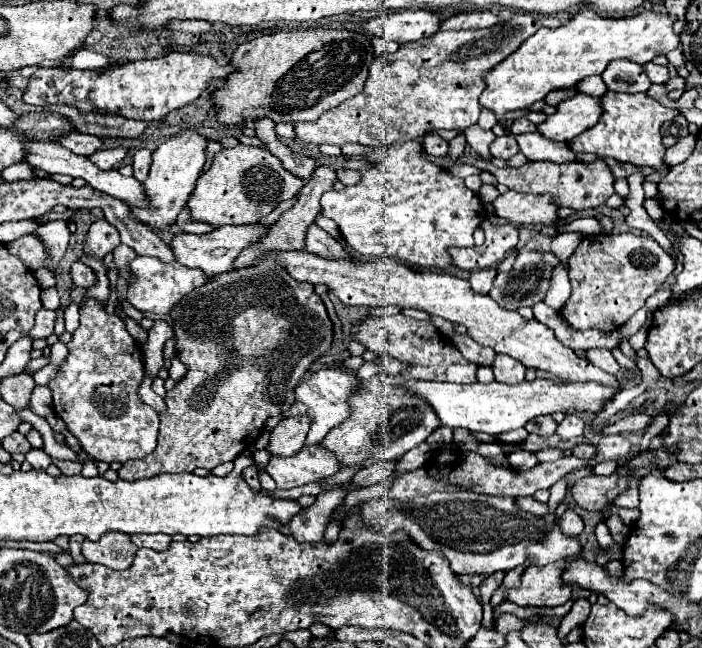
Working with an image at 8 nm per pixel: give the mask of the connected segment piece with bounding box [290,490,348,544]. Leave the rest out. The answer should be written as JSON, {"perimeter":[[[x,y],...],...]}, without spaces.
{"perimeter":[[[330,490],[324,492],[316,498],[316,502],[308,508],[304,508],[304,512],[300,512],[298,516],[292,518],[290,522],[290,530],[292,536],[296,538],[296,542],[320,542],[328,524],[328,516],[334,512],[334,508],[344,500],[344,496],[348,494],[348,490]]]}

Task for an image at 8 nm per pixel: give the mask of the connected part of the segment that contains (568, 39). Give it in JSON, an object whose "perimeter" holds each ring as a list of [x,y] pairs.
{"perimeter":[[[580,8],[570,22],[558,28],[540,28],[522,46],[512,52],[500,66],[486,74],[486,90],[480,104],[502,118],[506,112],[528,108],[544,100],[548,92],[572,88],[582,78],[602,74],[612,60],[626,58],[636,64],[646,64],[658,54],[666,54],[680,44],[674,32],[674,16],[658,12],[640,12],[626,18],[602,18],[590,8]]]}

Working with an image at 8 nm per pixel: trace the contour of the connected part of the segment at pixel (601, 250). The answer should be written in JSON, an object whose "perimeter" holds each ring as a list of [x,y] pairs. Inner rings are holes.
{"perimeter":[[[598,234],[584,236],[582,244],[570,256],[568,266],[572,272],[572,296],[562,308],[562,318],[574,330],[598,328],[612,332],[632,318],[646,304],[648,296],[662,288],[676,264],[650,236]]]}

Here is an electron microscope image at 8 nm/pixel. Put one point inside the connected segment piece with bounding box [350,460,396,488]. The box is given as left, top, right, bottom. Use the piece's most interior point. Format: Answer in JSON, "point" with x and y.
{"point":[376,473]}

